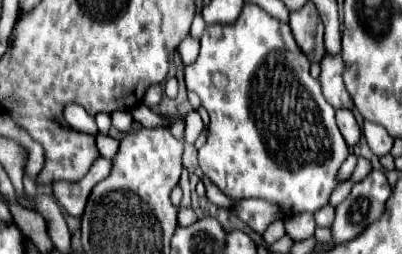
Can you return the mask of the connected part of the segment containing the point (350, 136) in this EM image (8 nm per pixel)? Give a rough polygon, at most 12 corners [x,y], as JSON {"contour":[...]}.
{"contour":[[347,108],[337,110],[337,126],[349,148],[361,138],[355,116]]}

